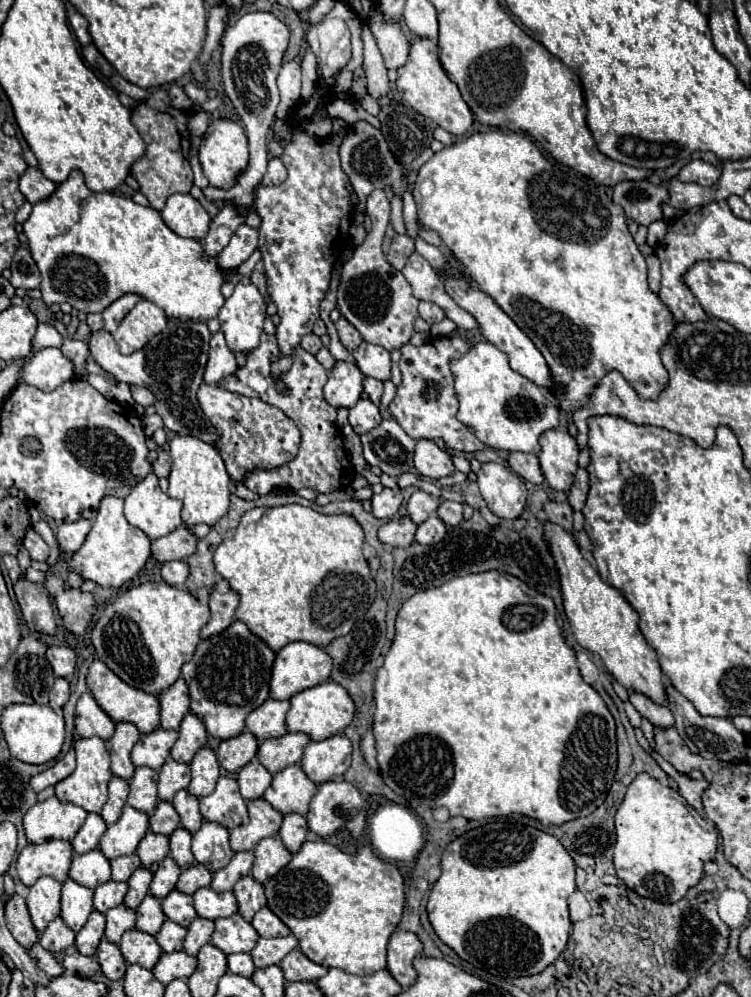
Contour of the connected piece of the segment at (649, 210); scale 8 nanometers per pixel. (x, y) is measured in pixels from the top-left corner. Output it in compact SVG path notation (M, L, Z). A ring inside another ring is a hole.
M649 180L621 182L613 188L613 202L625 210L627 218L649 226L663 216L661 204L667 202L667 188Z

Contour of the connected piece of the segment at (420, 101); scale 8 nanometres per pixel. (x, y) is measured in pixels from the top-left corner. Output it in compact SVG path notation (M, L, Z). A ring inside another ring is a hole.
M411 38L409 60L397 72L399 72L397 92L401 94L401 98L415 112L419 112L427 120L433 120L437 126L441 126L443 130L447 130L453 136L465 136L471 130L471 126L473 126L473 112L463 102L461 92L455 86L455 82L451 82L447 78L447 72L443 70L441 62L437 58L437 42Z

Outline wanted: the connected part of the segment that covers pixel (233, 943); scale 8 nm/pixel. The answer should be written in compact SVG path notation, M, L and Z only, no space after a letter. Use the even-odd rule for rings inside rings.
M239 912L215 920L215 932L211 936L211 944L221 948L225 954L251 952L257 940L259 940L257 930Z

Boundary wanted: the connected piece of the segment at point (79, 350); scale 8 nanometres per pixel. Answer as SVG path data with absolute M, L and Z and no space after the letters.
M65 338L63 346L61 346L61 352L73 362L73 366L75 366L75 376L77 376L77 378L83 378L85 372L87 372L85 366L87 366L87 356L89 356L89 350L87 350L85 342Z

